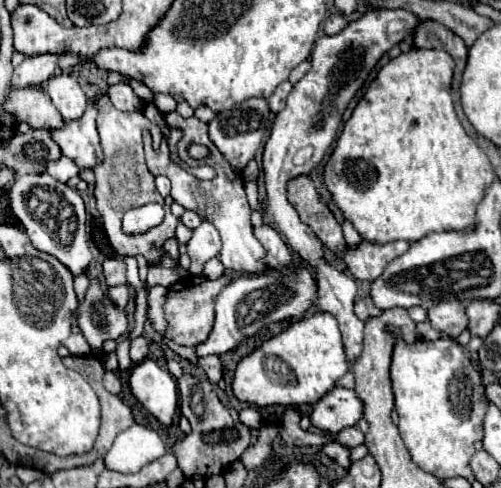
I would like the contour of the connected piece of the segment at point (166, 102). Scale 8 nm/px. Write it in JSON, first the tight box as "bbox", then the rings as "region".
{"bbox":[152,93,176,113],"region":[[[154,93],[152,103],[154,103],[162,113],[168,113],[168,111],[174,111],[174,109],[176,109],[176,101],[174,101],[174,97],[170,97],[170,95],[156,95],[156,93]]]}

